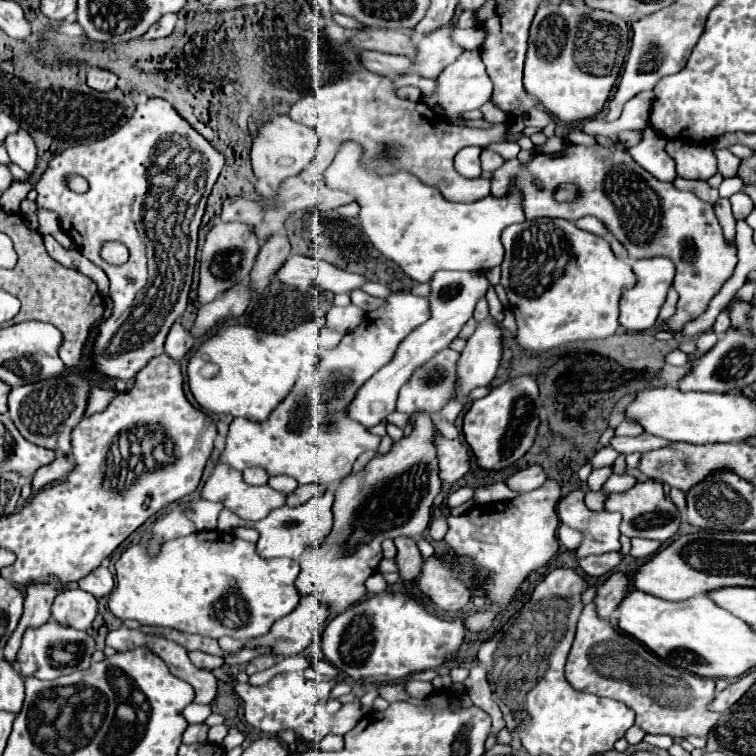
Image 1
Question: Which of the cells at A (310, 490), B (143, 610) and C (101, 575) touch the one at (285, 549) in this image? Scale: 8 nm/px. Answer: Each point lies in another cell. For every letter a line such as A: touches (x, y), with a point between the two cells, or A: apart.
A: touches (308, 500)
B: touches (256, 551)
C: apart

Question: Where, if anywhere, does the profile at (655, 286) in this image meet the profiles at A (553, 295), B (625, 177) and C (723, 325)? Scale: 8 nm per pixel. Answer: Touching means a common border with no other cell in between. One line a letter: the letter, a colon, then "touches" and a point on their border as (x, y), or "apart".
A: touches (624, 291)
B: touches (664, 257)
C: apart

